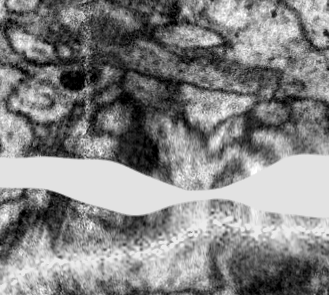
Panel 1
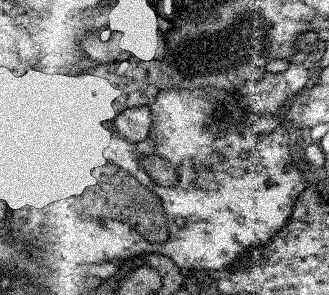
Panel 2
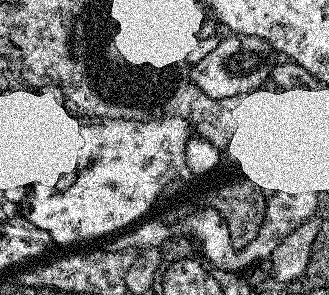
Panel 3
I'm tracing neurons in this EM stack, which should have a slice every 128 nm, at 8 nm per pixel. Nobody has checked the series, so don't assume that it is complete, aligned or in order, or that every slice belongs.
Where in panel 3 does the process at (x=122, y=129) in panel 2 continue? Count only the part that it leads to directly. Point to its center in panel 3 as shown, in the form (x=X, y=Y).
(x=199, y=155)

